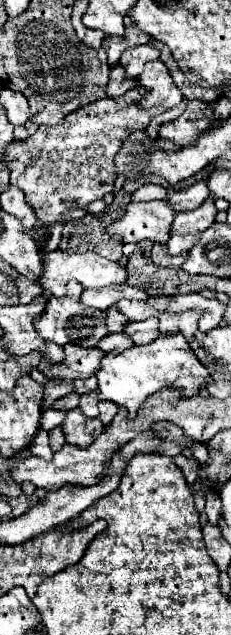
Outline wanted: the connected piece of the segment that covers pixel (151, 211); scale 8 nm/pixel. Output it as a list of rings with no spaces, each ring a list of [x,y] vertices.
[[[145,201],[129,203],[125,215],[105,227],[109,237],[121,239],[121,243],[139,243],[151,239],[153,243],[165,243],[169,239],[169,229],[175,213],[165,201]]]

